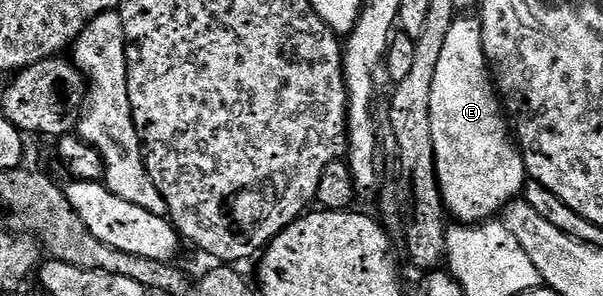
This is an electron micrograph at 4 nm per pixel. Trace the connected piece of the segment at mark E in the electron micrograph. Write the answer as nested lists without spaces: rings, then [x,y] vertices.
[[[457,17],[442,45],[442,57],[434,73],[434,89],[430,93],[430,129],[436,158],[436,176],[444,209],[457,224],[475,225],[499,216],[509,203],[523,192],[526,182],[524,156],[510,134],[510,123],[493,82],[487,58],[483,53],[481,20]]]

